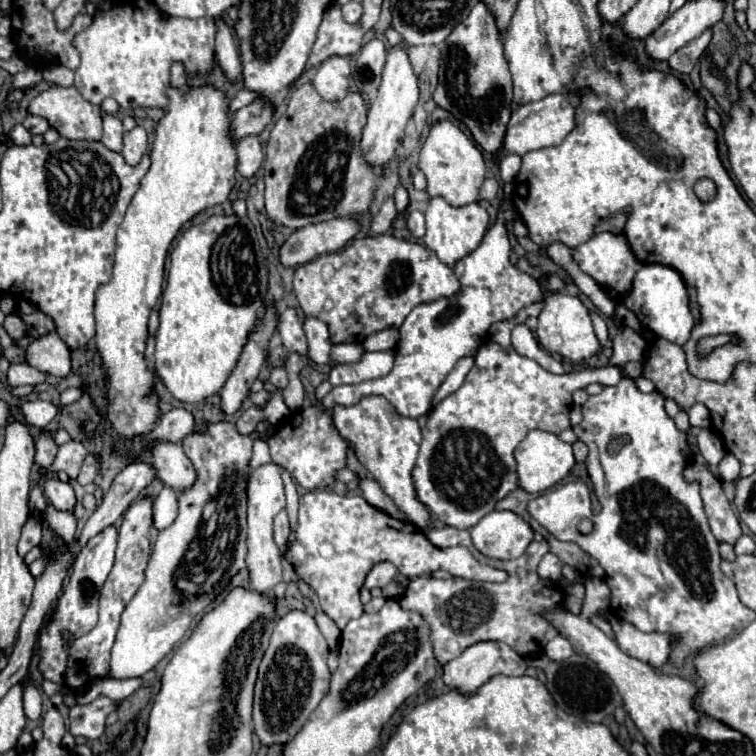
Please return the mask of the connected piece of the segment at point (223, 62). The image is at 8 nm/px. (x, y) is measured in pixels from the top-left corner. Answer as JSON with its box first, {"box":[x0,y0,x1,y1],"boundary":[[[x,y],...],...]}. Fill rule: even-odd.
{"box":[215,20,243,82],"boundary":[[[219,20],[217,26],[219,26],[217,44],[215,44],[217,64],[223,68],[223,74],[229,82],[239,82],[243,68],[241,68],[241,60],[239,60],[239,50],[235,46],[235,38],[231,34],[231,28],[223,20]]]}

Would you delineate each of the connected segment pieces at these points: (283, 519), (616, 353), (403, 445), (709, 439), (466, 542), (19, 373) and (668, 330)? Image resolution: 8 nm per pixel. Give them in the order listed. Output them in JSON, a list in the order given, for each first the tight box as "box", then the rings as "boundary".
[{"box":[273,510,291,548],"boundary":[[[281,510],[277,516],[275,516],[275,522],[273,522],[273,540],[275,540],[275,544],[281,548],[285,542],[287,542],[287,538],[289,538],[289,532],[291,532],[291,528],[289,528],[289,520],[287,520],[287,510]]]},{"box":[609,326,647,366],"boundary":[[[624,326],[619,328],[613,338],[613,354],[609,358],[609,364],[621,364],[625,366],[627,362],[643,362],[647,356],[647,340],[633,329]]]},{"box":[333,396,431,530],"boundary":[[[369,396],[351,408],[335,406],[333,422],[339,434],[351,442],[357,458],[367,466],[373,478],[381,484],[383,492],[393,498],[393,502],[409,516],[409,520],[415,526],[427,530],[431,526],[429,510],[417,500],[413,480],[411,480],[411,470],[415,466],[419,444],[421,444],[421,428],[417,420],[399,416],[385,398]]]},{"box":[697,430,725,468],"boundary":[[[701,430],[697,444],[699,444],[699,452],[703,454],[703,458],[707,460],[707,464],[711,468],[717,466],[721,462],[721,458],[725,456],[725,448],[723,448],[721,438],[711,430]]]},{"box":[425,526,475,550],"boundary":[[[443,526],[443,528],[429,528],[425,534],[427,534],[427,540],[431,540],[431,544],[435,544],[439,548],[465,546],[467,550],[475,550],[467,530],[457,530],[457,528]]]},{"box":[7,364,45,388],"boundary":[[[11,364],[9,366],[9,372],[7,372],[7,384],[11,388],[15,386],[23,386],[23,384],[29,384],[29,386],[37,386],[37,384],[43,384],[45,382],[45,374],[31,368],[29,364]]]},{"box":[625,264,695,346],"boundary":[[[647,264],[635,274],[633,288],[625,298],[625,306],[641,320],[643,328],[649,328],[651,332],[655,332],[655,336],[675,342],[679,346],[689,340],[691,328],[695,326],[695,318],[689,308],[687,284],[677,270],[663,264]]]}]

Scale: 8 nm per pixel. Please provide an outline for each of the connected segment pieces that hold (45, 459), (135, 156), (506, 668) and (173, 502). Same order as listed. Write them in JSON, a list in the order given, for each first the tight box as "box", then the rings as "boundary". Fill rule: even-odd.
[{"box":[35,430,57,466],"boundary":[[[41,430],[37,440],[35,440],[35,462],[39,466],[51,466],[53,460],[55,460],[55,454],[57,454],[57,444],[55,444],[55,438],[53,438],[53,432],[47,432],[47,430]]]},{"box":[123,126,147,166],"boundary":[[[135,126],[131,132],[125,132],[123,138],[123,158],[129,166],[137,166],[147,152],[147,132],[141,126]]]},{"box":[443,642,527,694],"boundary":[[[479,642],[469,646],[459,658],[443,664],[443,682],[453,690],[463,690],[463,694],[475,692],[483,682],[493,678],[495,674],[503,676],[523,676],[527,670],[527,662],[505,642]]]},{"box":[153,486,177,530],"boundary":[[[169,486],[161,490],[153,506],[153,522],[157,530],[165,530],[177,518],[177,492]]]}]

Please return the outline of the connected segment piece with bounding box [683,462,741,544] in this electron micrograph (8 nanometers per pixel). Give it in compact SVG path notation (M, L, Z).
M697 462L689 464L683 472L687 482L699 482L701 498L705 504L705 514L709 520L709 526L719 542L735 544L741 536L741 524L737 514L733 512L731 502L727 500L721 480L717 474L713 474L707 466L701 466Z

